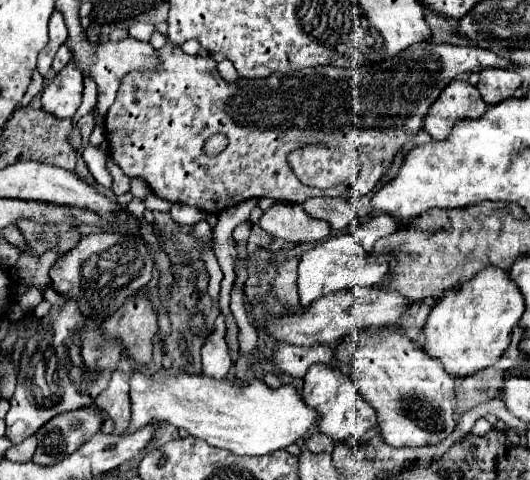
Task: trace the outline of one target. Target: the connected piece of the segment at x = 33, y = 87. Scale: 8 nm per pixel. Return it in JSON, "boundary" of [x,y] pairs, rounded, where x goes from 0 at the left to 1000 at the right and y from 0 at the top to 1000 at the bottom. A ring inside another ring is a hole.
{"boundary":[[[66,144],[62,148],[57,177],[53,177],[53,190],[49,190],[49,198],[45,198],[45,206],[42,206],[42,215],[38,215],[38,219],[57,219],[57,210],[64,206],[64,198],[68,198],[68,194],[75,194],[75,190],[79,190],[79,181],[83,181],[83,160],[79,160],[70,144]]]}

